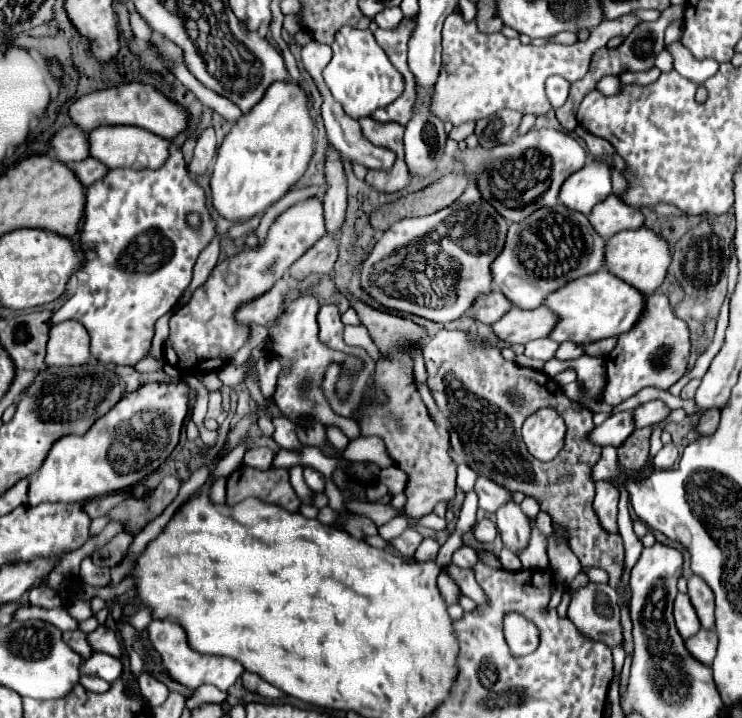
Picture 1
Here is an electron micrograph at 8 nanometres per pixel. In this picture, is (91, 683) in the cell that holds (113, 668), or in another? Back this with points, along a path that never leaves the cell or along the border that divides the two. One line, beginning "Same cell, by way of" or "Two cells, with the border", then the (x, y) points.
Two cells, with the border (82, 675), (96, 676), (102, 678), (103, 680), (106, 680), (110, 685)

